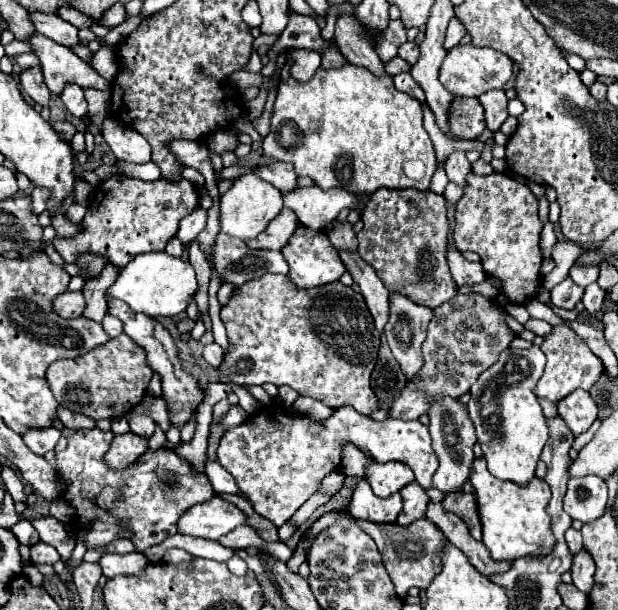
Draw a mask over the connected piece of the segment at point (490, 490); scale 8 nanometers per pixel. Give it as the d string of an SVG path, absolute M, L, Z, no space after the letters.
M480 457L474 459L468 481L474 487L476 509L482 521L482 541L494 559L514 561L524 555L548 553L552 549L554 537L550 535L550 515L546 513L546 505L550 501L550 487L544 479L532 477L526 485L496 479L488 471L486 459Z

